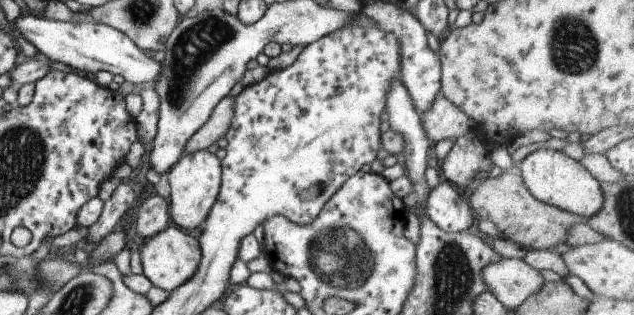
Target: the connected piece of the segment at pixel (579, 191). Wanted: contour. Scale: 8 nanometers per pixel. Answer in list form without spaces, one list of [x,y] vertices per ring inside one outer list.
[[[544,148],[532,152],[518,164],[518,174],[534,198],[566,213],[588,221],[603,208],[601,183],[585,170],[580,161],[565,156],[561,151]]]

